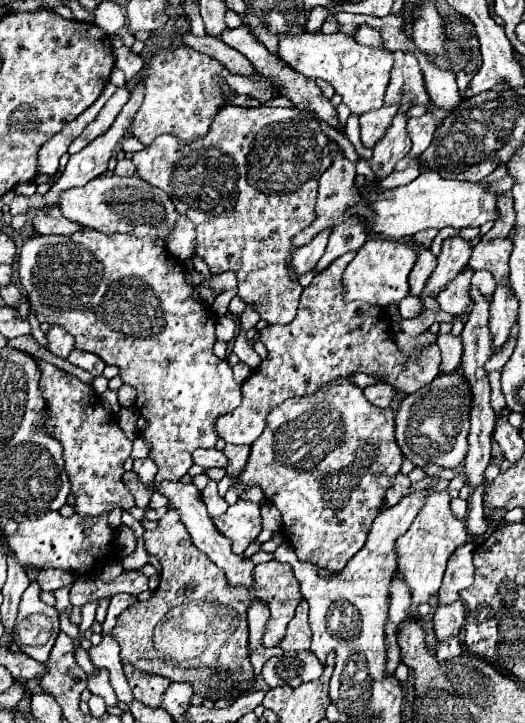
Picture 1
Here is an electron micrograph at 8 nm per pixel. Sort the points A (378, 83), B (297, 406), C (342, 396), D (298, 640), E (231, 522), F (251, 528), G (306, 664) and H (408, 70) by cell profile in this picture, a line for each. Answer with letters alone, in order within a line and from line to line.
A
B C
D
E F
G
H

